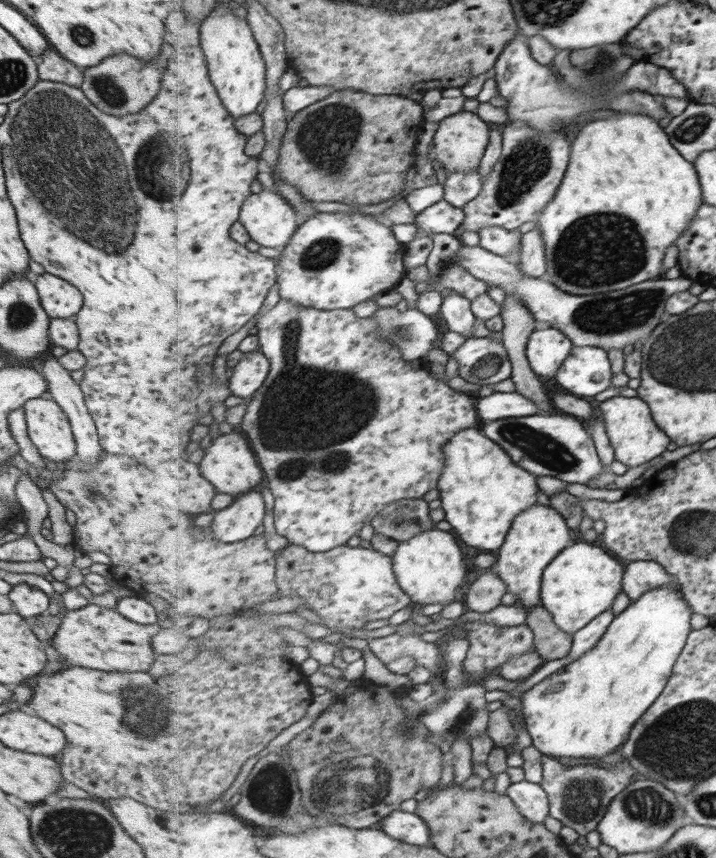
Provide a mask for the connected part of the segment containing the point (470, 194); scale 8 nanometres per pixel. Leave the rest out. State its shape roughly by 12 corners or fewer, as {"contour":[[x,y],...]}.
{"contour":[[480,168],[453,171],[444,199],[462,209],[484,185]]}

